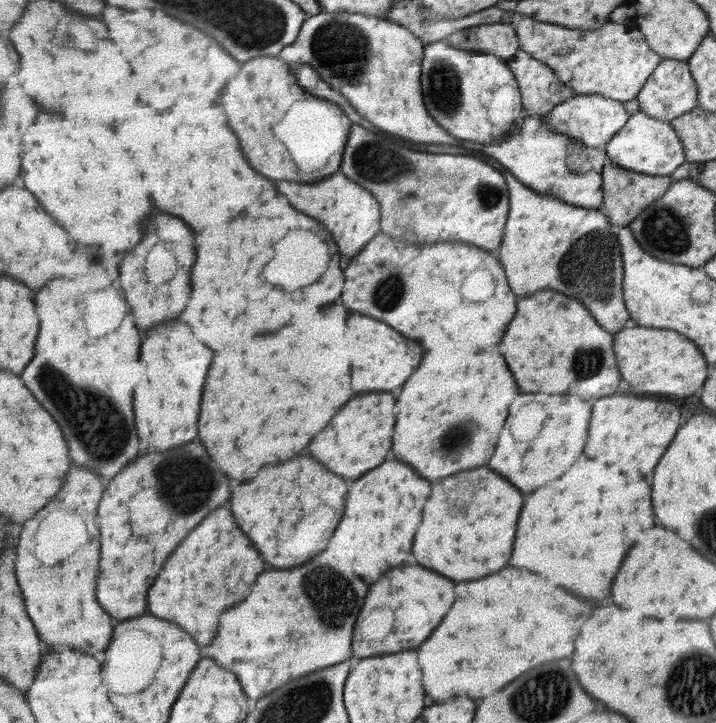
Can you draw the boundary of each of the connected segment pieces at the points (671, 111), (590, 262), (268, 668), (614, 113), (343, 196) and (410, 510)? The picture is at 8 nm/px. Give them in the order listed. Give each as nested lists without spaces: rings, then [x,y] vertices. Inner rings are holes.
[[[662,58],[660,65],[641,87],[636,100],[639,104],[639,111],[662,121],[673,120],[677,116],[693,110],[698,105],[696,85],[689,73],[686,61]]]
[[[504,170],[504,175],[509,183],[509,220],[503,244],[496,254],[501,256],[509,284],[517,296],[557,288],[585,300],[587,308],[593,308],[597,320],[605,324],[605,331],[624,329],[629,316],[621,300],[621,260],[615,228],[607,222],[605,213],[600,209],[567,204],[549,193],[539,193],[509,170]]]
[[[271,570],[263,572],[249,594],[245,604],[225,612],[221,616],[221,630],[211,642],[211,648],[203,648],[205,658],[217,660],[223,668],[235,672],[249,698],[261,700],[269,692],[283,688],[297,676],[304,677],[315,670],[335,666],[351,658],[353,628],[357,618],[347,618],[343,626],[331,626],[321,620],[313,598],[305,590],[305,576],[297,576],[295,570]],[[303,630],[303,638],[291,644],[291,634]],[[339,632],[339,636],[331,636]]]
[[[589,94],[588,96],[576,95],[564,104],[556,106],[552,112],[545,115],[545,121],[550,124],[550,128],[577,141],[581,139],[581,142],[589,147],[597,148],[604,147],[609,140],[612,140],[613,136],[628,122],[628,116],[623,103],[610,100],[601,94]]]
[[[341,170],[317,184],[293,184],[289,180],[281,180],[277,182],[277,188],[281,188],[281,192],[289,196],[289,200],[293,200],[293,204],[297,204],[301,212],[313,216],[315,220],[321,220],[331,230],[331,234],[337,236],[339,251],[349,259],[361,253],[381,231],[381,201],[373,192],[349,179]]]
[[[393,460],[381,464],[373,472],[357,480],[349,492],[349,504],[337,536],[329,550],[335,550],[337,556],[351,564],[353,572],[373,584],[387,570],[401,564],[417,564],[413,556],[413,540],[423,522],[423,508],[431,494],[431,482],[421,478],[405,462]]]

